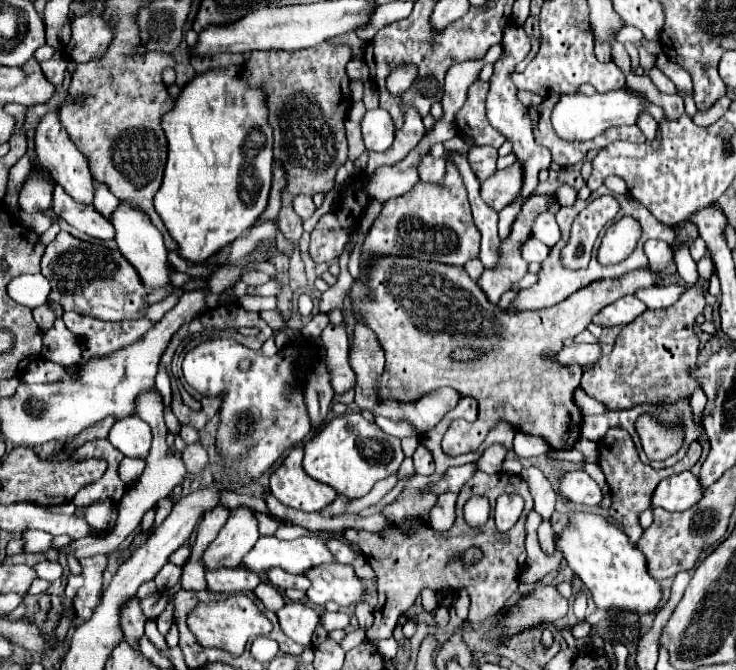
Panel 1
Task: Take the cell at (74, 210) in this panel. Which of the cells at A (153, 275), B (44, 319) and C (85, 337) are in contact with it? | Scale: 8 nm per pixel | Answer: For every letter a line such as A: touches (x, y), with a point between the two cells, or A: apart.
A: touches (113, 227)
B: apart
C: apart

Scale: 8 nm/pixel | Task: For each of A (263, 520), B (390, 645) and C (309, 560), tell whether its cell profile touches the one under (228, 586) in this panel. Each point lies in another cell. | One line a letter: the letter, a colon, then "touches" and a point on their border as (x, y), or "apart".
A: apart
B: apart
C: touches (252, 570)

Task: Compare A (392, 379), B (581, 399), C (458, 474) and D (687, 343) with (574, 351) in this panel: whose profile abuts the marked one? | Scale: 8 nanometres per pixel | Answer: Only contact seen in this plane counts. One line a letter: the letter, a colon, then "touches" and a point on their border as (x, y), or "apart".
A: touches (566, 364)
B: apart
C: apart
D: touches (592, 362)

